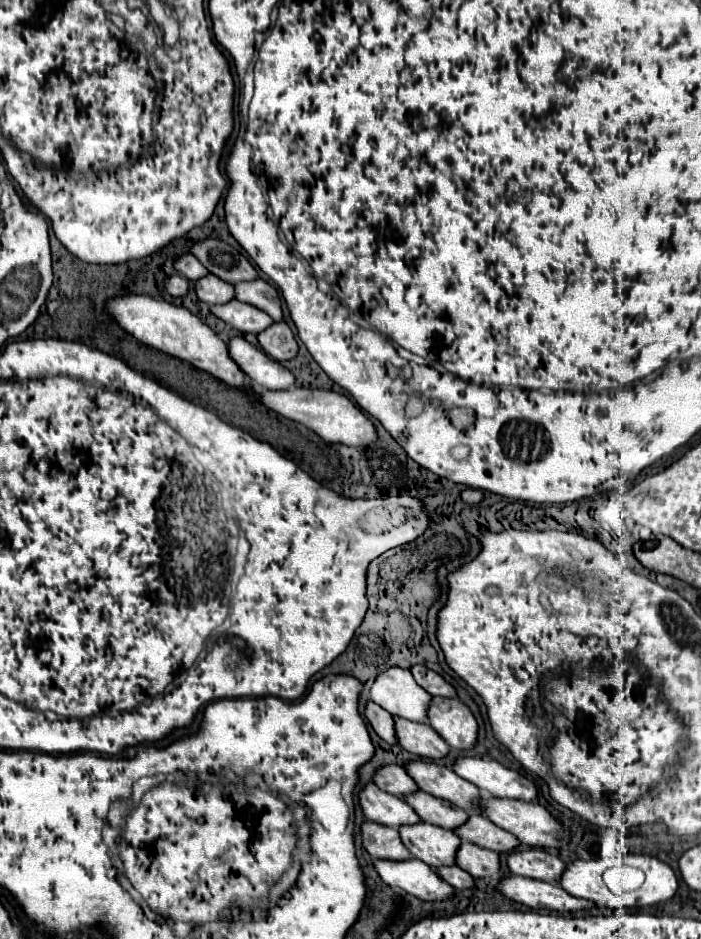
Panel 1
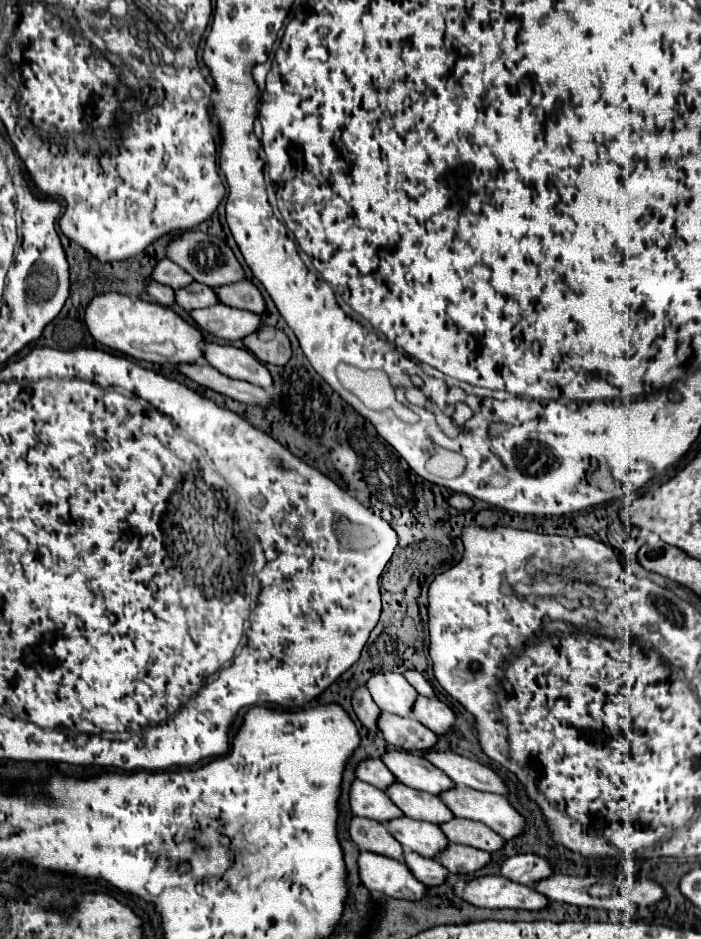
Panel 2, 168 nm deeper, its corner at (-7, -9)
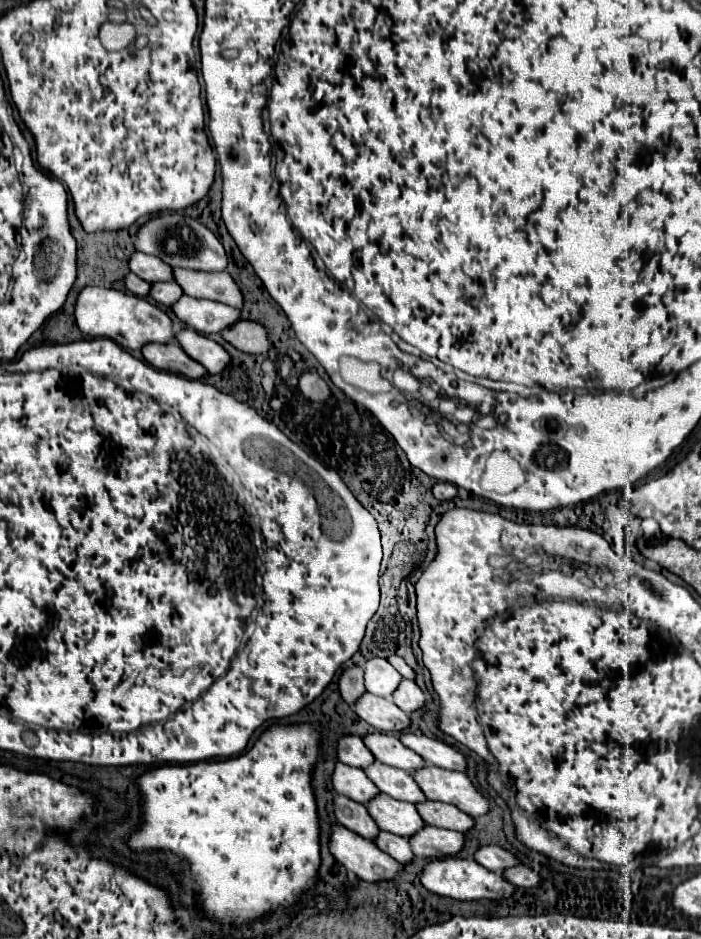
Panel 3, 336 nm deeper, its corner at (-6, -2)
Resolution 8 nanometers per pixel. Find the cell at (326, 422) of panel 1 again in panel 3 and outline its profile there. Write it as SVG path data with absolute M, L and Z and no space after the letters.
M177 341L171 345L145 345L143 357L157 369L171 371L189 379L201 379L209 373L203 365L199 365L199 361L191 359Z

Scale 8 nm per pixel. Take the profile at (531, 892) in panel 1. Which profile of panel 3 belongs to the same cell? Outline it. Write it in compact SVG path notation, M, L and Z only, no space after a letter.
M447 857L439 861L431 861L423 869L421 883L443 897L451 897L457 901L477 901L477 899L507 899L515 893L515 887L501 875L485 869L483 865L475 863L473 859L459 859L459 857Z

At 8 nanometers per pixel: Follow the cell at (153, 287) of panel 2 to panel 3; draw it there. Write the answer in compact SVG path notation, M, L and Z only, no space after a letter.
M129 273L127 279L125 279L125 285L131 293L139 295L139 297L149 297L149 291L151 291L151 283L147 283L145 279L137 277L135 273Z

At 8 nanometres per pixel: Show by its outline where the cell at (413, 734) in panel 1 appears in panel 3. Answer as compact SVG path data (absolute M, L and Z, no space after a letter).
M365 693L355 703L355 713L381 733L401 733L411 725L411 717L393 701Z

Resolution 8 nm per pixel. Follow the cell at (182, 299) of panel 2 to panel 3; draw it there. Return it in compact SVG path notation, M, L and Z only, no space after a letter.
M169 281L169 283L153 283L151 285L151 293L149 293L155 301L159 301L161 305L175 305L175 301L179 301L183 297L183 289L175 283L175 281Z

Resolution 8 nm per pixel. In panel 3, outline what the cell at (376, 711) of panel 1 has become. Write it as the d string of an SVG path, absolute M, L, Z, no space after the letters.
M361 667L345 669L343 675L339 677L339 691L341 691L341 697L349 703L349 707L353 707L357 703L357 699L365 693L363 669Z

